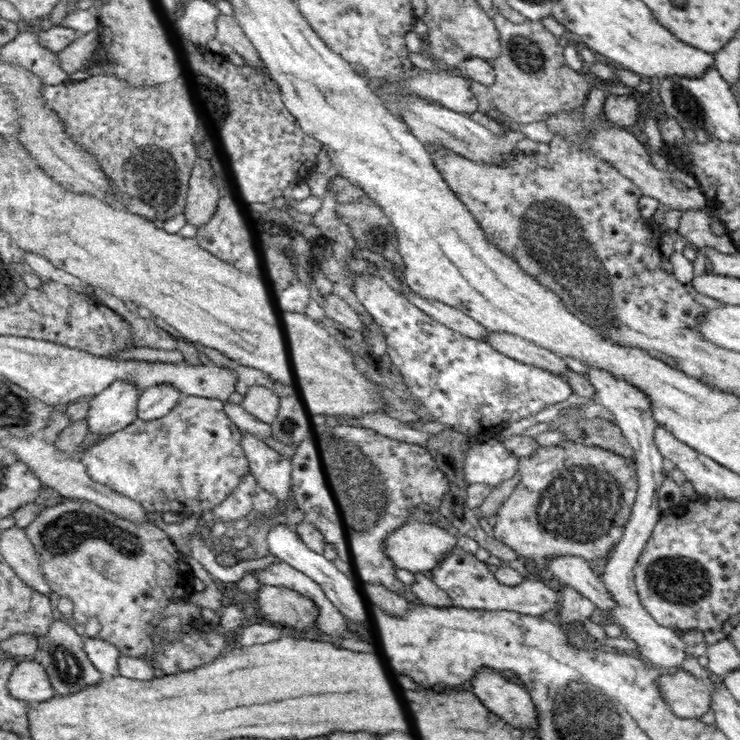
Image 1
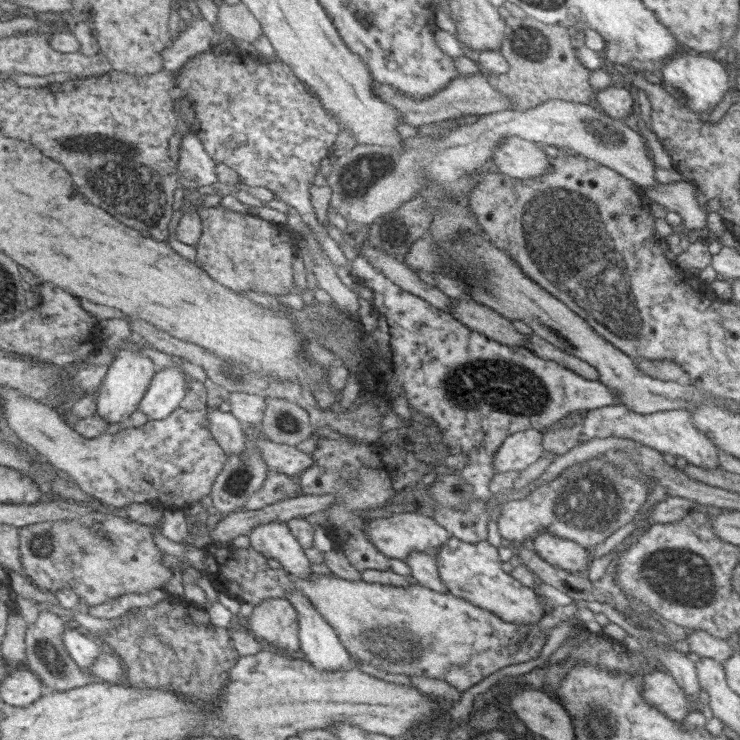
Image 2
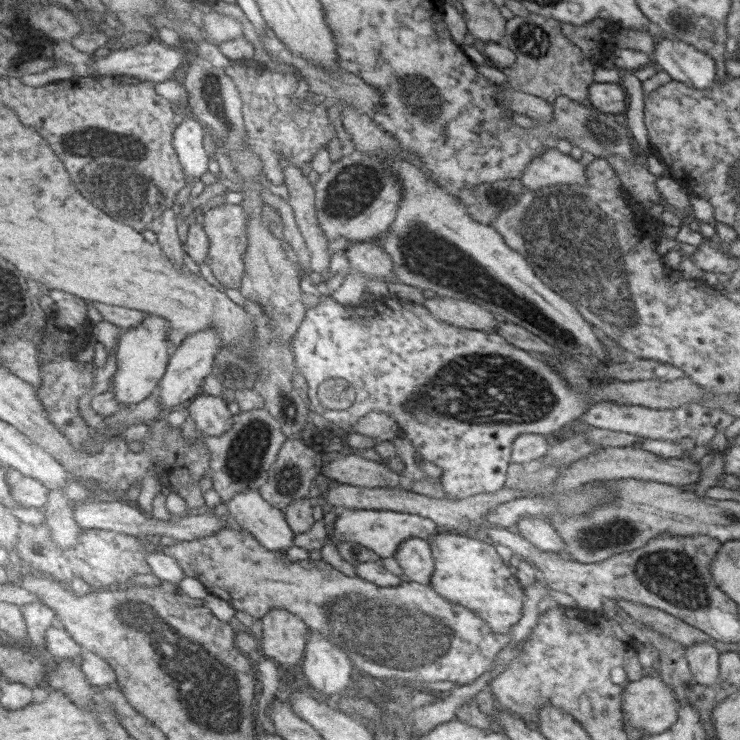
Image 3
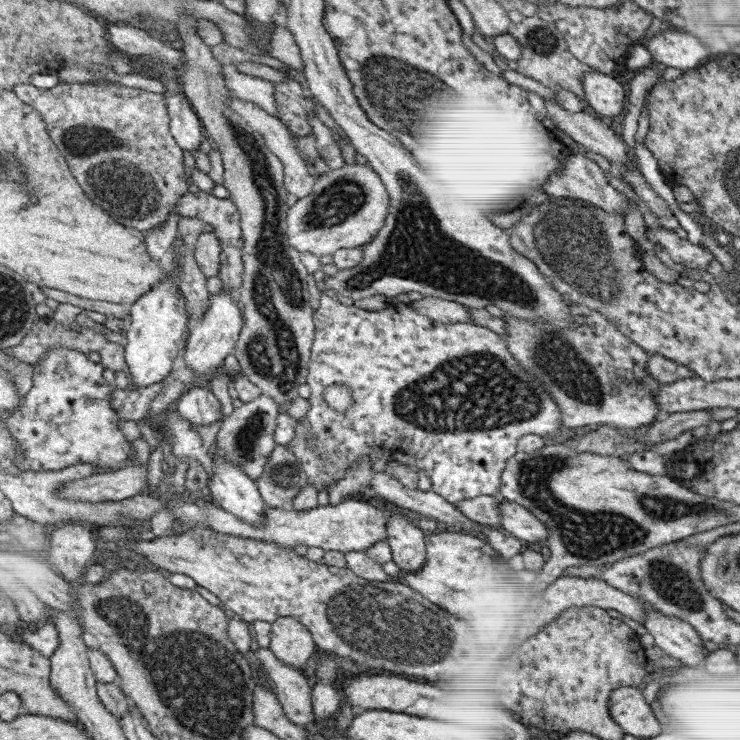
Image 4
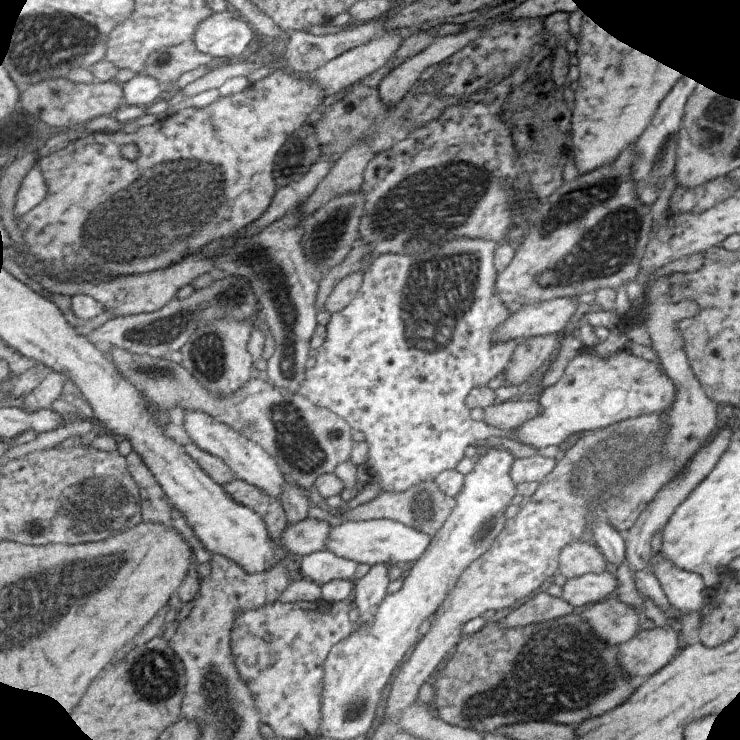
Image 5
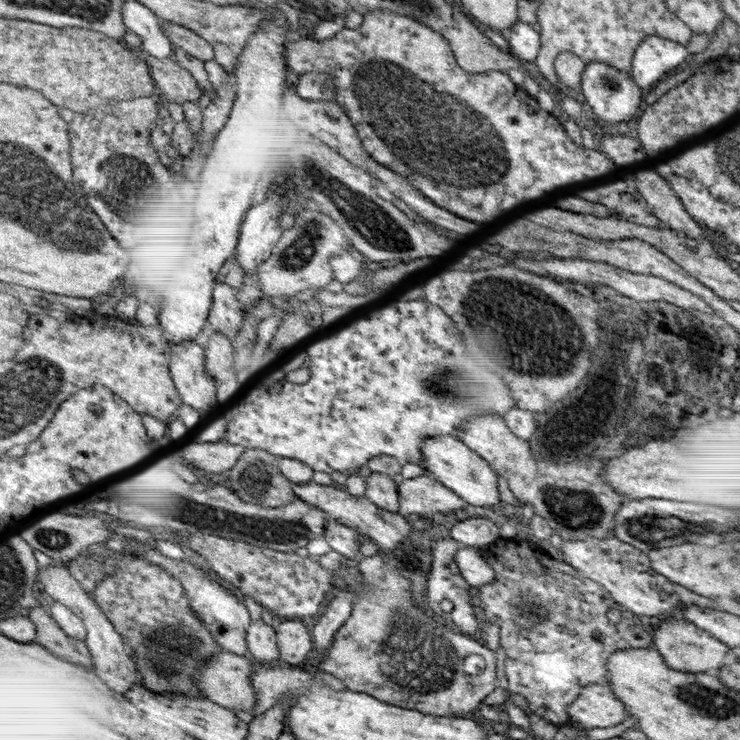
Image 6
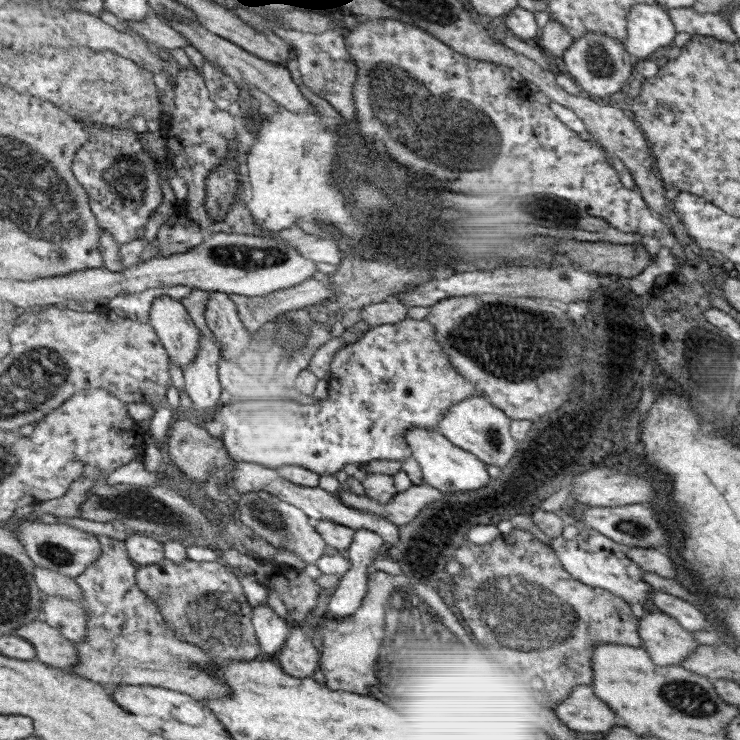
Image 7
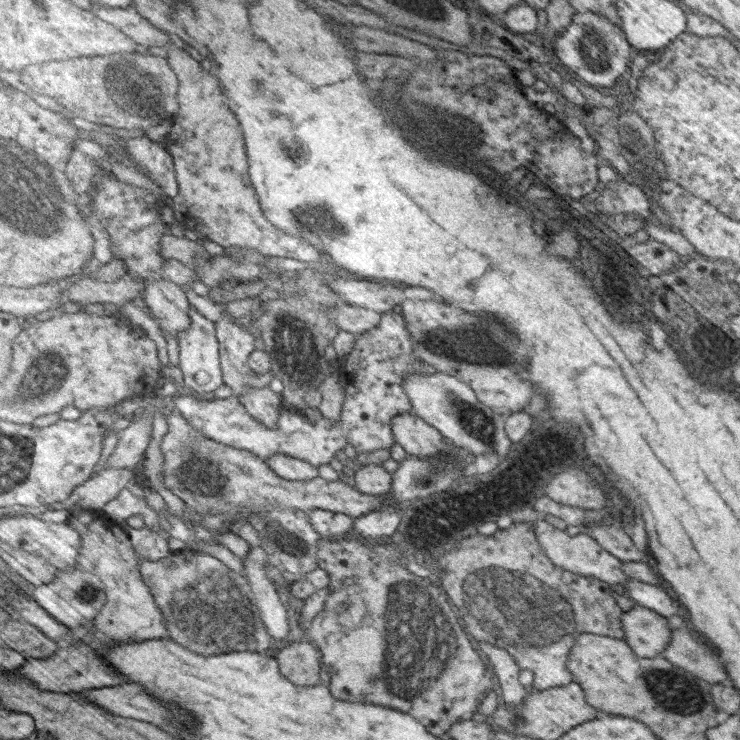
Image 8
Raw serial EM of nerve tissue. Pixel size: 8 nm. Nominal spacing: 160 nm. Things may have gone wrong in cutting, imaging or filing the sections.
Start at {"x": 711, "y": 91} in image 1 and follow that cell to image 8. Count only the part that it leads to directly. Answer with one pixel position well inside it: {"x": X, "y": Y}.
{"x": 649, "y": 23}

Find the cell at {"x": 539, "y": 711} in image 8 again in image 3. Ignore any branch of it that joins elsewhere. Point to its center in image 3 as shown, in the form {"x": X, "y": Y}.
{"x": 648, "y": 706}

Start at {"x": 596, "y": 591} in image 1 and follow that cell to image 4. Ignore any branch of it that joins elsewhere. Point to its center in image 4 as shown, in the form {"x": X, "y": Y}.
{"x": 524, "y": 525}

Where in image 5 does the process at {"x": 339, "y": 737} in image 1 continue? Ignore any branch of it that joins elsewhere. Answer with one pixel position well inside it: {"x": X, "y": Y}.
{"x": 615, "y": 621}

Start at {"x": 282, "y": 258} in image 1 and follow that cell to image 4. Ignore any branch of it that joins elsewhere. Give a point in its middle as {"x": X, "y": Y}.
{"x": 222, "y": 214}

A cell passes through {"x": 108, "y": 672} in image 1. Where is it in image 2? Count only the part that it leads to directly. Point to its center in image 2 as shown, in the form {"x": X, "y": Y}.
{"x": 86, "y": 650}

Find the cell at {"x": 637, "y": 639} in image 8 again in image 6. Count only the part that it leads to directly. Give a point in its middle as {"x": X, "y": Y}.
{"x": 683, "y": 647}

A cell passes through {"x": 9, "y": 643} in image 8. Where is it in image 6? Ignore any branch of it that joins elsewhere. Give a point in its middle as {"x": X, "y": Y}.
{"x": 51, "y": 635}

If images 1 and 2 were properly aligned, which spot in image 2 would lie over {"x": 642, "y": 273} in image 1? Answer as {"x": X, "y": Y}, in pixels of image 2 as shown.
{"x": 649, "y": 270}

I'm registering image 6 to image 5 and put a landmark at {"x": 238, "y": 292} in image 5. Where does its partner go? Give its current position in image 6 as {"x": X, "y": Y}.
{"x": 390, "y": 234}

